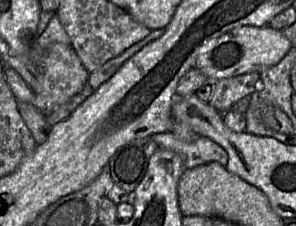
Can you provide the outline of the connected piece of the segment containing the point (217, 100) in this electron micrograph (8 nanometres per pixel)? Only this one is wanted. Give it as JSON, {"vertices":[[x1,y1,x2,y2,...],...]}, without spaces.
{"vertices":[[254,71,210,82,214,82,215,87,208,103,218,112,225,113,234,103,256,91,260,73]]}

